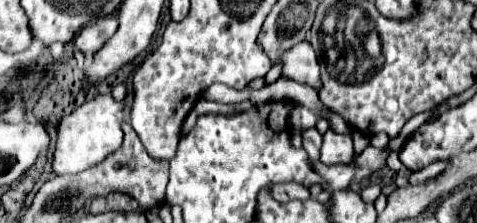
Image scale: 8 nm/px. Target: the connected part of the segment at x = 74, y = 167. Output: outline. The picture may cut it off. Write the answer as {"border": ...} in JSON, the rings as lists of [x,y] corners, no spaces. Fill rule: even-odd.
{"border":[[[105,94],[93,100],[87,100],[75,112],[65,116],[57,124],[53,172],[55,174],[77,174],[103,162],[107,154],[115,152],[123,142],[123,130],[121,130],[121,118],[119,118],[121,112],[123,112],[123,102],[117,102],[111,94]]]}

